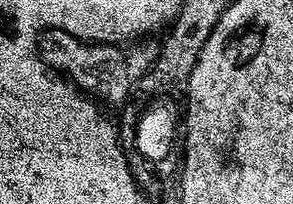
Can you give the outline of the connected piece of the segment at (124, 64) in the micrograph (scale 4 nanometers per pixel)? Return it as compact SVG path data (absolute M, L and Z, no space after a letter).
M49 27L46 31L39 32L35 40L35 50L45 66L74 84L84 96L92 100L100 99L95 100L100 104L122 105L128 102L135 83L150 69L152 61L155 60L156 44L147 42L151 41L135 41L130 45L89 43L61 29Z

